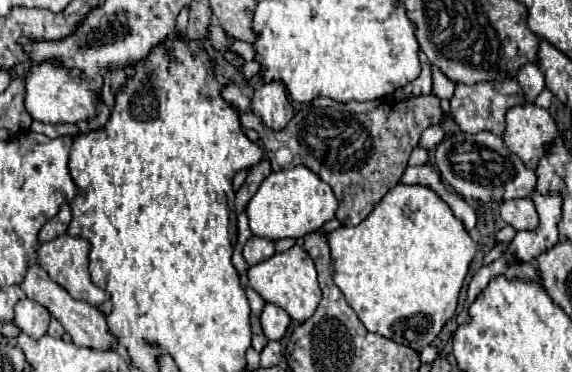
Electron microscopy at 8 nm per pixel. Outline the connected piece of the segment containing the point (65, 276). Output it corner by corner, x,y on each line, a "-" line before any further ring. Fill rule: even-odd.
63,234
63,236
59,236
59,238
55,238
55,240
45,242
45,244
39,246
39,250
37,250
37,262
51,276
51,280
55,280
59,286
63,286
75,300
83,300
83,302
87,302
91,306
99,306
105,300
109,300
109,294
105,290
97,288
91,282
91,278
89,278
89,270
87,270
89,250
91,250
91,244
87,240

